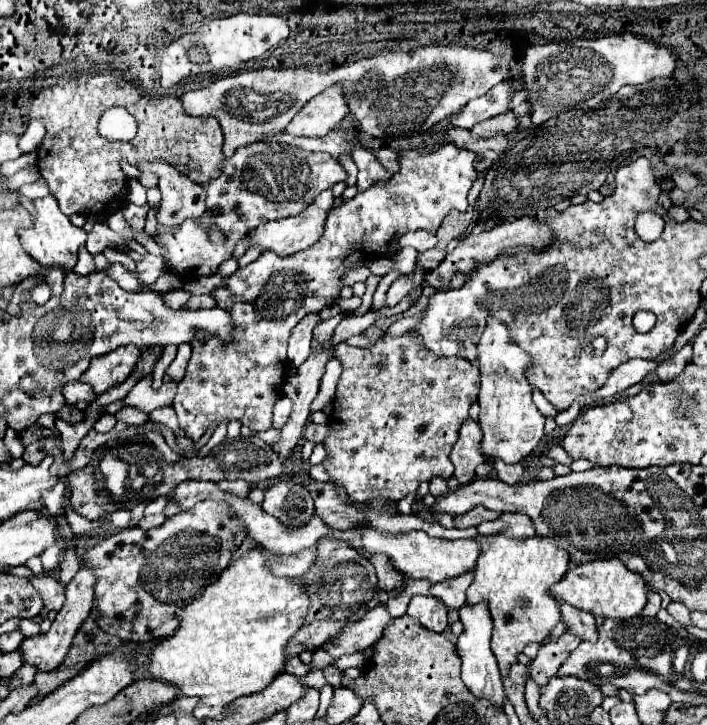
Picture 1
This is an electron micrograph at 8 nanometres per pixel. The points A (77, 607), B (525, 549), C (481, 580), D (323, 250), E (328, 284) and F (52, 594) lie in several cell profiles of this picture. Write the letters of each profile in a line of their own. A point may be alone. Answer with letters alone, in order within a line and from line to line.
A
B C
D E
F

